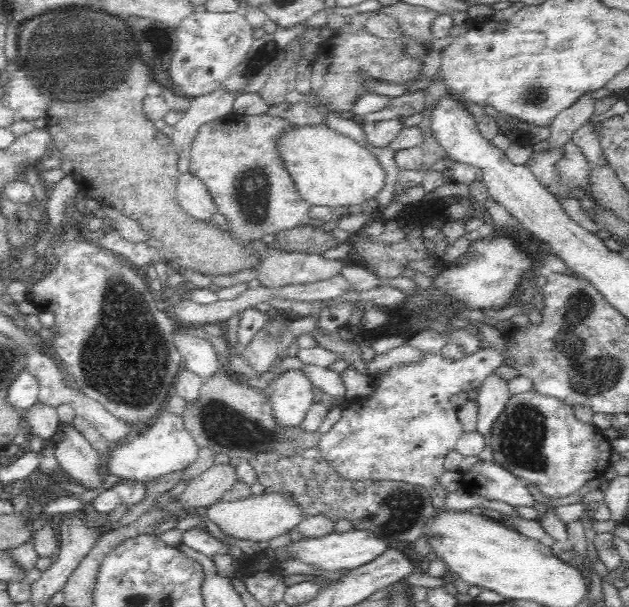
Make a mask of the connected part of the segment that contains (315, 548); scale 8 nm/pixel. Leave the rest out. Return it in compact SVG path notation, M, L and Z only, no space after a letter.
M350 528L345 532L333 531L323 538L303 539L301 542L292 542L290 550L296 558L317 566L322 570L353 570L369 564L375 558L380 557L388 549L388 542L377 538L370 530L364 528Z

